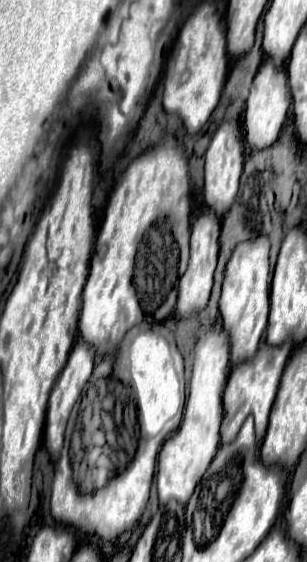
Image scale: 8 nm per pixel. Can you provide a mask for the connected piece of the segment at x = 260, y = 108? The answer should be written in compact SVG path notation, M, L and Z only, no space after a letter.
M266 59L266 61L262 61L262 65L252 81L250 95L246 101L246 111L244 111L246 143L252 149L270 147L276 141L276 137L286 121L288 109L290 109L290 85L288 85L286 71L284 71L284 67L276 67L270 59Z

